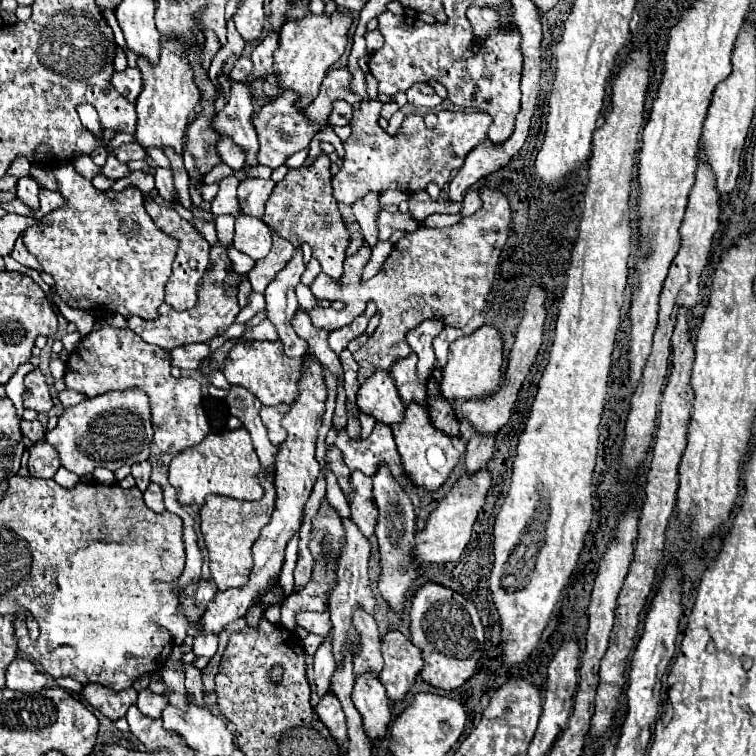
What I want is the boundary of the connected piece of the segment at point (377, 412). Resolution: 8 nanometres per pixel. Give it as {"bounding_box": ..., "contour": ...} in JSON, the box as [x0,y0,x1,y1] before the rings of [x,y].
{"bounding_box":[357,369,405,425],"contour":[[[379,369],[375,371],[359,389],[357,405],[363,413],[375,417],[385,425],[401,423],[405,415],[405,405],[397,393],[393,377]]]}

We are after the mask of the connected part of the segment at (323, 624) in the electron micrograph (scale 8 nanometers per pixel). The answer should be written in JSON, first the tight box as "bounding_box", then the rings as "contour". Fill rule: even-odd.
{"bounding_box":[295,611,331,637],"contour":[[[299,611],[295,615],[297,627],[303,627],[309,633],[325,637],[331,631],[331,619],[327,613],[311,613],[311,611]]]}

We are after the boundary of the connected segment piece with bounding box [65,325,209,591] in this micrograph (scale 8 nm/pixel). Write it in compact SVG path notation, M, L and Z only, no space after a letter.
M101 325L99 329L91 331L83 341L75 347L71 353L71 359L67 363L67 375L65 375L67 389L75 389L85 393L87 397L101 395L109 389L141 389L149 395L151 403L151 421L155 429L155 437L151 441L151 457L149 463L153 465L151 481L159 483L165 495L165 507L167 511L179 515L183 519L183 541L185 541L185 553L187 563L185 571L179 577L179 591L183 591L187 585L197 585L201 579L201 565L203 555L197 545L197 535L193 531L193 517L185 511L185 507L177 501L175 489L167 481L167 469L175 455L179 455L183 449L193 447L203 441L203 437L209 433L209 423L203 411L201 403L201 387L191 377L175 379L171 375L171 359L169 353L161 347L143 343L139 335L135 335L131 329L117 329L111 325Z

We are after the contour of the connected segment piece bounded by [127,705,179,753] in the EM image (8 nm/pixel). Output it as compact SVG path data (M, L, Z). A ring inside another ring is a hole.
M135 705L127 711L127 721L131 727L131 733L147 747L155 751L169 751L175 753L179 745L179 737L173 735L171 731L163 729L161 719L151 719L143 715Z

